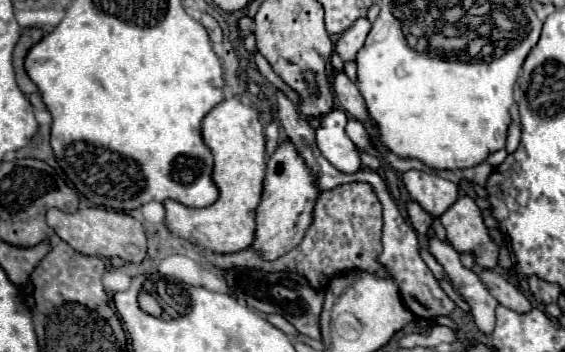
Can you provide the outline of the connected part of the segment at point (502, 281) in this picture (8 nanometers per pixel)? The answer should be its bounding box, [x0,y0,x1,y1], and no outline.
[481,271,533,313]

